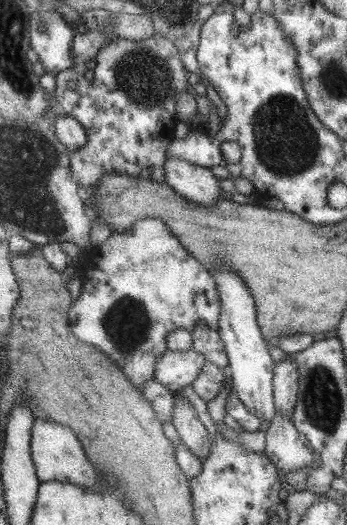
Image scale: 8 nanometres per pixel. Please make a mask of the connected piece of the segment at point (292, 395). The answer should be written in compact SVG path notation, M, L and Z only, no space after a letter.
M290 358L274 365L272 374L272 397L274 409L283 418L292 418L297 392L297 373Z

